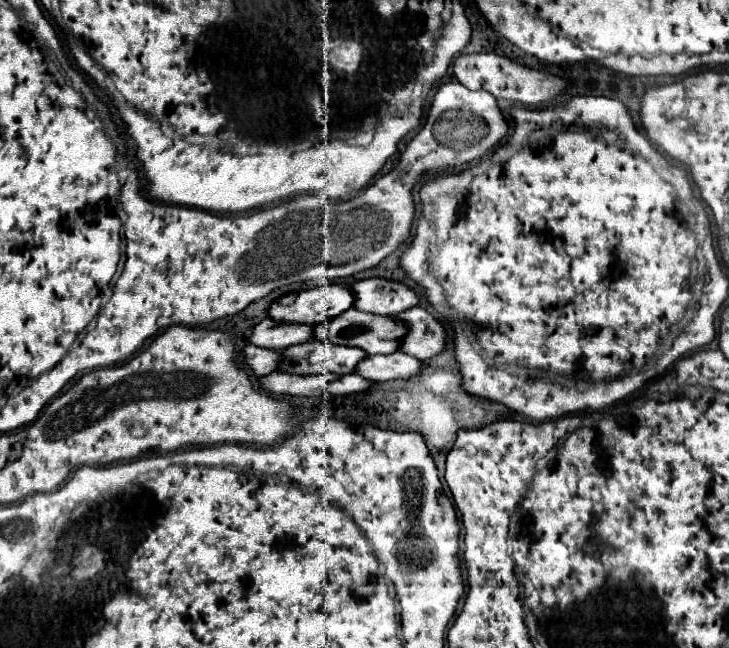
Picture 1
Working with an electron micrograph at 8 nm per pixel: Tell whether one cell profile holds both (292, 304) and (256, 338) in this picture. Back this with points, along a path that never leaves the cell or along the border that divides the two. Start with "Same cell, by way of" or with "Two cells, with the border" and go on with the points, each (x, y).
Two cells, with the border (268, 317), (270, 317), (272, 320), (275, 320), (276, 322), (288, 324), (308, 324), (308, 326), (313, 327)

